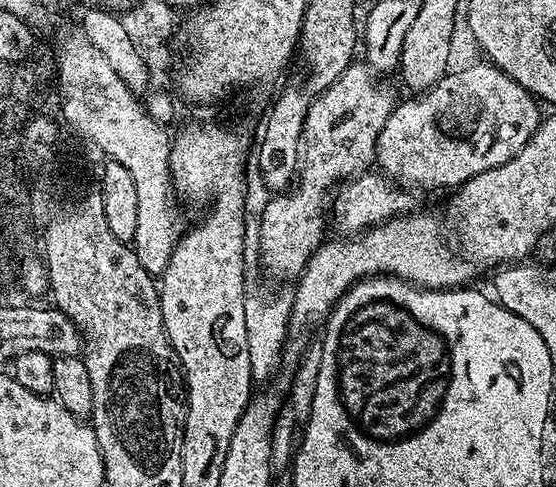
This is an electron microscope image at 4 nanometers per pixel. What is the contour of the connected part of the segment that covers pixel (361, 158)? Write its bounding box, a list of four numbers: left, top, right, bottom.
[258,61,400,284]

